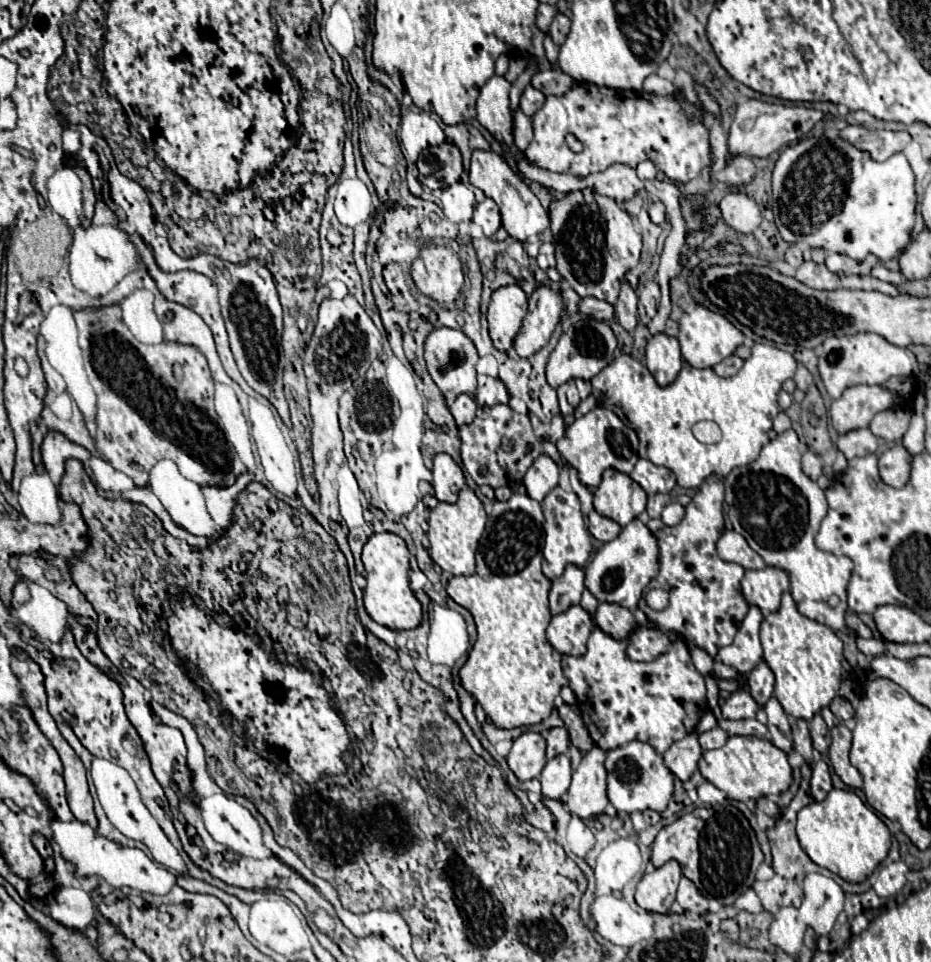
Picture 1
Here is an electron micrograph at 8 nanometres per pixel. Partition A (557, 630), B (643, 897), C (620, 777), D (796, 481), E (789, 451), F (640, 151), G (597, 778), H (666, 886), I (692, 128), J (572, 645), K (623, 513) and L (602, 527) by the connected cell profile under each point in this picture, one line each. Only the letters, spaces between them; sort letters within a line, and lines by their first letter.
A J
B H
C
D E
F I
G
K
L

